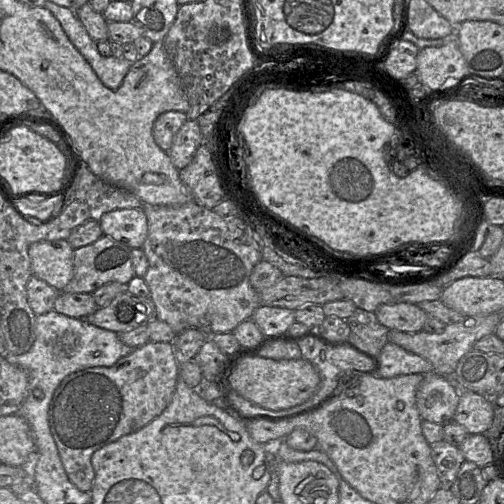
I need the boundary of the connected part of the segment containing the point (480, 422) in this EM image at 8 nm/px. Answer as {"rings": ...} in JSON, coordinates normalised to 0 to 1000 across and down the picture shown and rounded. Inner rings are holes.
{"rings":[[[913,776],[913,796],[899,835],[921,845],[931,861],[960,861],[980,829],[978,794],[940,776]]]}

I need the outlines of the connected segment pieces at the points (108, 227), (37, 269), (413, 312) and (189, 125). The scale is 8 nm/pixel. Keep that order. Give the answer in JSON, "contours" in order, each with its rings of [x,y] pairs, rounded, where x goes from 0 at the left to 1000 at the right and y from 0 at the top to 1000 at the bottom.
{"contours":[[[[288,409],[218,419],[202,427],[196,442],[204,466],[246,482],[258,494],[282,492],[294,466],[294,440]]],[[[129,474],[67,480],[56,496],[63,546],[123,579],[145,550],[145,500]]],[[[808,599],[754,603],[742,617],[750,637],[772,655],[829,659],[851,625],[827,603]]],[[[373,236],[343,274],[335,300],[329,300],[343,327],[361,337],[381,319],[389,298],[403,284],[403,268],[391,236]]]]}

